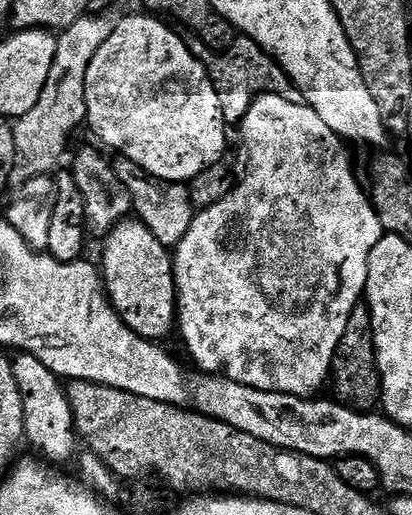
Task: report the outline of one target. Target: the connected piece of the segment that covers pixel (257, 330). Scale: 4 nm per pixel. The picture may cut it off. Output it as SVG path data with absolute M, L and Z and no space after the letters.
M262 94L248 108L248 112L240 123L242 142L246 145L246 158L250 161L250 171L241 175L228 196L224 196L216 204L199 209L192 220L192 228L180 240L173 251L174 284L178 288L178 312L176 326L182 330L182 338L186 341L186 350L194 357L199 371L215 376L222 375L232 382L239 382L252 388L260 388L268 392L291 394L301 398L317 395L322 385L327 385L332 374L336 348L344 337L344 328L348 328L348 316L363 301L368 280L368 264L370 253L384 233L378 214L374 211L367 191L358 183L354 170L350 167L350 158L346 155L347 147L343 139L316 116L311 106L305 104L288 104L288 100L275 94Z

